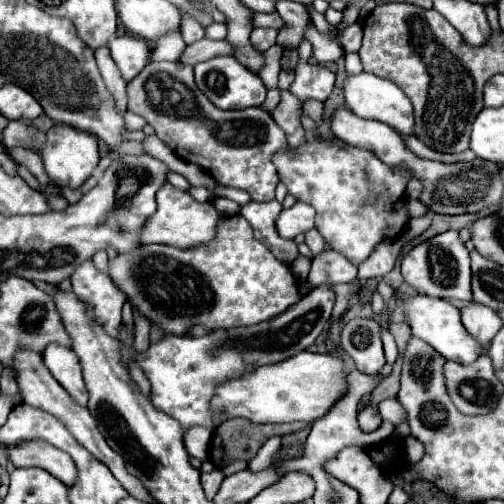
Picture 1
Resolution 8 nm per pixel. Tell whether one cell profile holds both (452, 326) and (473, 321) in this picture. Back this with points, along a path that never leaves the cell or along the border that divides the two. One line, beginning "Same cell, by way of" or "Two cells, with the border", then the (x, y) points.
Two cells, with the border (460, 311), (461, 320), (466, 331), (476, 341), (480, 342), (484, 353)

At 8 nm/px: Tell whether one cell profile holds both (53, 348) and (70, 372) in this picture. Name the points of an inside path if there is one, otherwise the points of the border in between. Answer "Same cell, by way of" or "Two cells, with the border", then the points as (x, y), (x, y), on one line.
Same cell, by way of (63, 359)

